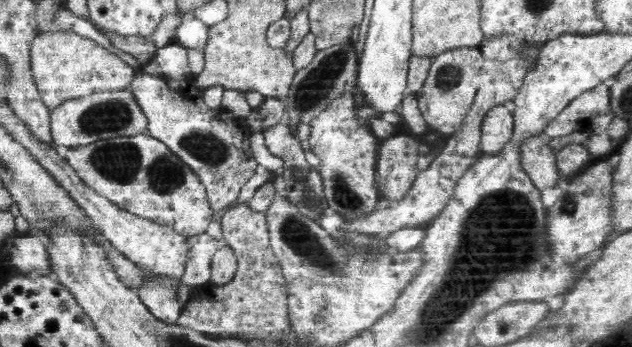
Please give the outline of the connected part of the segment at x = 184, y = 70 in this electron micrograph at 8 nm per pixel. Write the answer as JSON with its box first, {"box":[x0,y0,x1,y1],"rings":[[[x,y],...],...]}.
{"box":[154,42,191,80],"rings":[[[172,42],[168,46],[158,48],[154,54],[163,76],[173,80],[191,76],[188,62],[188,48]]]}

